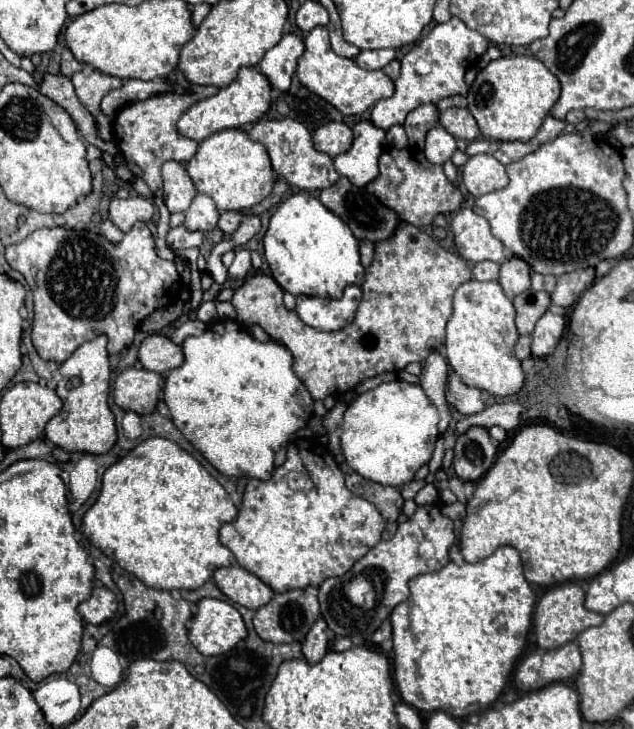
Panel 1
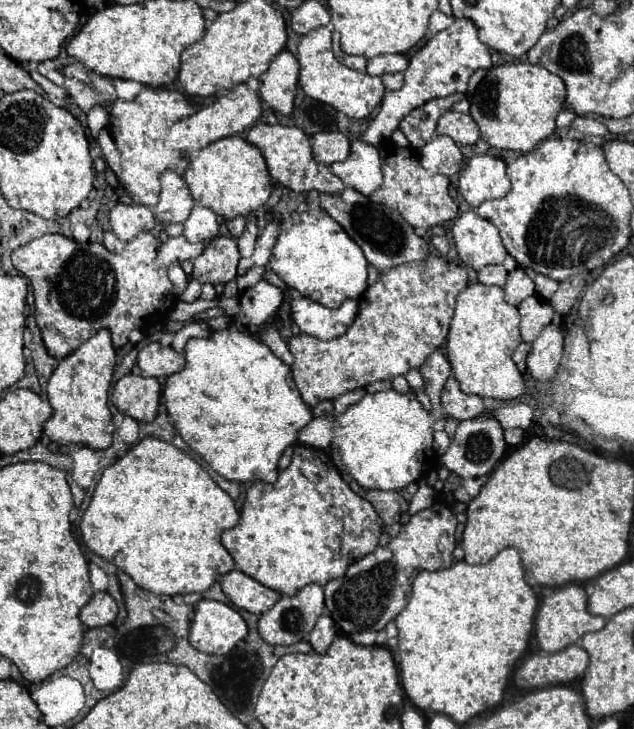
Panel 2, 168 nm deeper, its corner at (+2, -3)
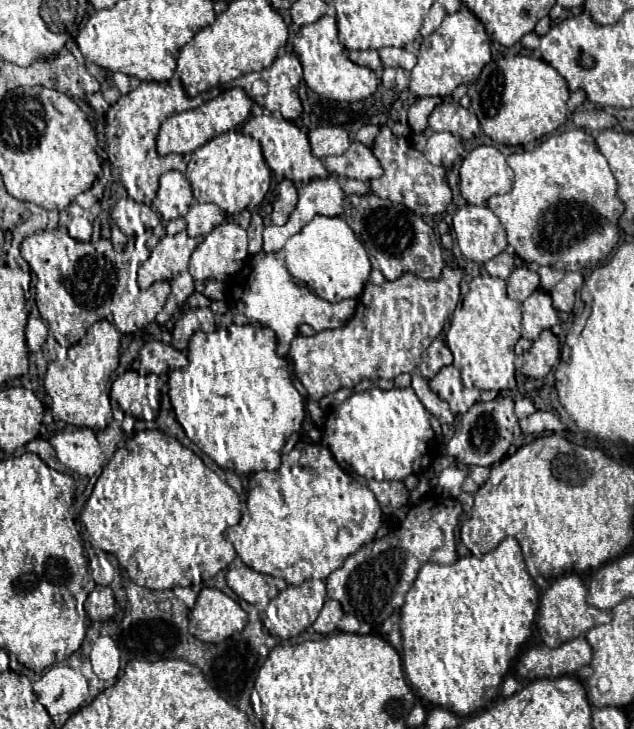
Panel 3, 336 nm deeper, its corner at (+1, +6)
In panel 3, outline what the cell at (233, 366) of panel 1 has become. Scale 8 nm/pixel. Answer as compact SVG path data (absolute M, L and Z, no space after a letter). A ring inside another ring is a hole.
M230 325L230 327L220 327L214 333L204 333L204 331L196 331L188 343L188 365L184 369L176 369L170 373L168 379L168 395L176 413L178 423L184 427L188 439L198 445L216 465L220 465L222 469L230 469L238 474L250 474L258 471L276 471L280 467L280 455L282 455L282 447L286 445L288 437L292 433L298 433L302 429L304 417L306 417L306 401L304 397L296 391L294 383L292 383L292 375L290 375L290 365L284 357L280 357L276 353L276 335L272 329L264 327L264 325Z

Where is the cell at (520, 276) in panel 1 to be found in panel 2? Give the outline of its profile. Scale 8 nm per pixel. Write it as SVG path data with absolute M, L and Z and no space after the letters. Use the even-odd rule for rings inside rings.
M517 266L509 278L507 278L507 284L505 284L505 300L513 306L519 306L527 296L531 296L535 292L535 284L533 280L529 278L529 274L525 272L525 268Z

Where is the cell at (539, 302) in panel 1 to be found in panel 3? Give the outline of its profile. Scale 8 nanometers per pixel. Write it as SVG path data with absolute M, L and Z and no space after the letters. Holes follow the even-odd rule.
M538 289L522 303L522 337L534 341L544 329L550 329L556 323L558 311L546 291Z

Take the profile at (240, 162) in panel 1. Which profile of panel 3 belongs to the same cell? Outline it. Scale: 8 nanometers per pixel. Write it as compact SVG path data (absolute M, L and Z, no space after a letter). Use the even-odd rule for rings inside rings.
M226 131L192 153L186 177L198 203L216 203L222 211L238 215L242 209L258 205L264 199L270 189L272 171L268 169L262 147L256 139L242 131Z

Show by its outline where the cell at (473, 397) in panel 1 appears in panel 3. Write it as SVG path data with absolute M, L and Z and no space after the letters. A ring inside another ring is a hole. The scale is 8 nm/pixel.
M452 365L440 369L440 373L434 379L430 379L428 385L440 399L444 399L450 405L450 411L454 415L466 413L480 399L480 391L464 387L460 371Z

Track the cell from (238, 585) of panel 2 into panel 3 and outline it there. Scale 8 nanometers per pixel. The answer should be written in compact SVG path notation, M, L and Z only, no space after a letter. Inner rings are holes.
M240 565L230 567L226 573L228 587L246 603L252 603L258 607L258 611L264 611L266 605L288 585L282 579L256 573L254 569Z

